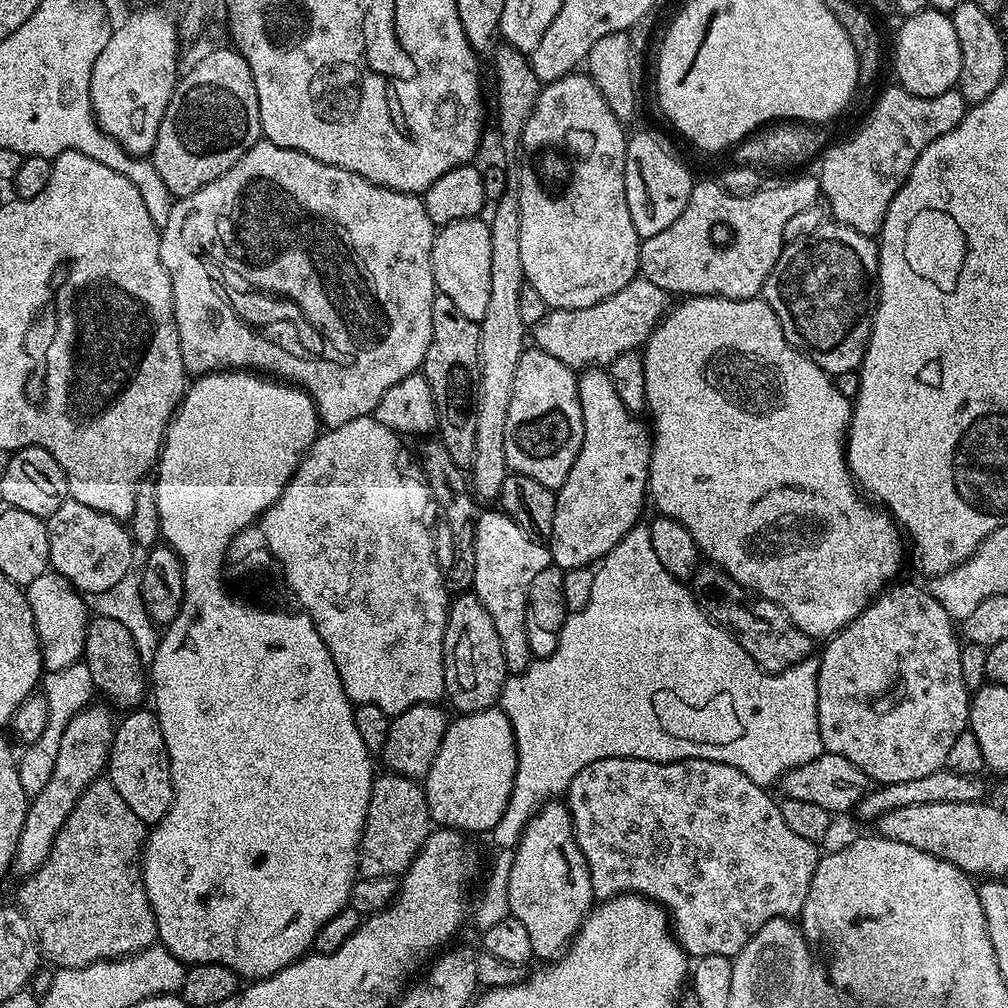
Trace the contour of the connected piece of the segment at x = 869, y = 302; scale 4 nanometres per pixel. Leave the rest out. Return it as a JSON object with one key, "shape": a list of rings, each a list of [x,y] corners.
{"shape":[[[825,222],[802,239],[785,243],[774,270],[770,270],[766,278],[762,298],[774,310],[788,341],[834,378],[838,374],[857,371],[864,360],[876,313],[879,282],[880,250],[877,241],[844,224]]]}

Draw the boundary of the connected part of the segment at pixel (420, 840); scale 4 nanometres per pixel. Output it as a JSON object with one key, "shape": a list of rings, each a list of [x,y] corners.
{"shape":[[[396,772],[383,775],[373,779],[368,816],[364,819],[364,833],[360,839],[358,872],[366,878],[396,878],[407,872],[420,847],[434,830],[423,787]]]}

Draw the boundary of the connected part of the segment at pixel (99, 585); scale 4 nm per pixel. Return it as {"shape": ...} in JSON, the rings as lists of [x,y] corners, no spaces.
{"shape":[[[69,498],[58,506],[58,510],[54,510],[52,516],[47,517],[46,523],[50,538],[48,563],[51,571],[70,581],[77,592],[91,594],[110,590],[110,586],[122,582],[122,578],[133,571],[132,534],[110,514],[90,510],[90,506],[82,506],[82,502]]]}

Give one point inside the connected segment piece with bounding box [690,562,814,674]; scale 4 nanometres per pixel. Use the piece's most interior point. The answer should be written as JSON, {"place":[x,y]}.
{"place":[766,633]}

